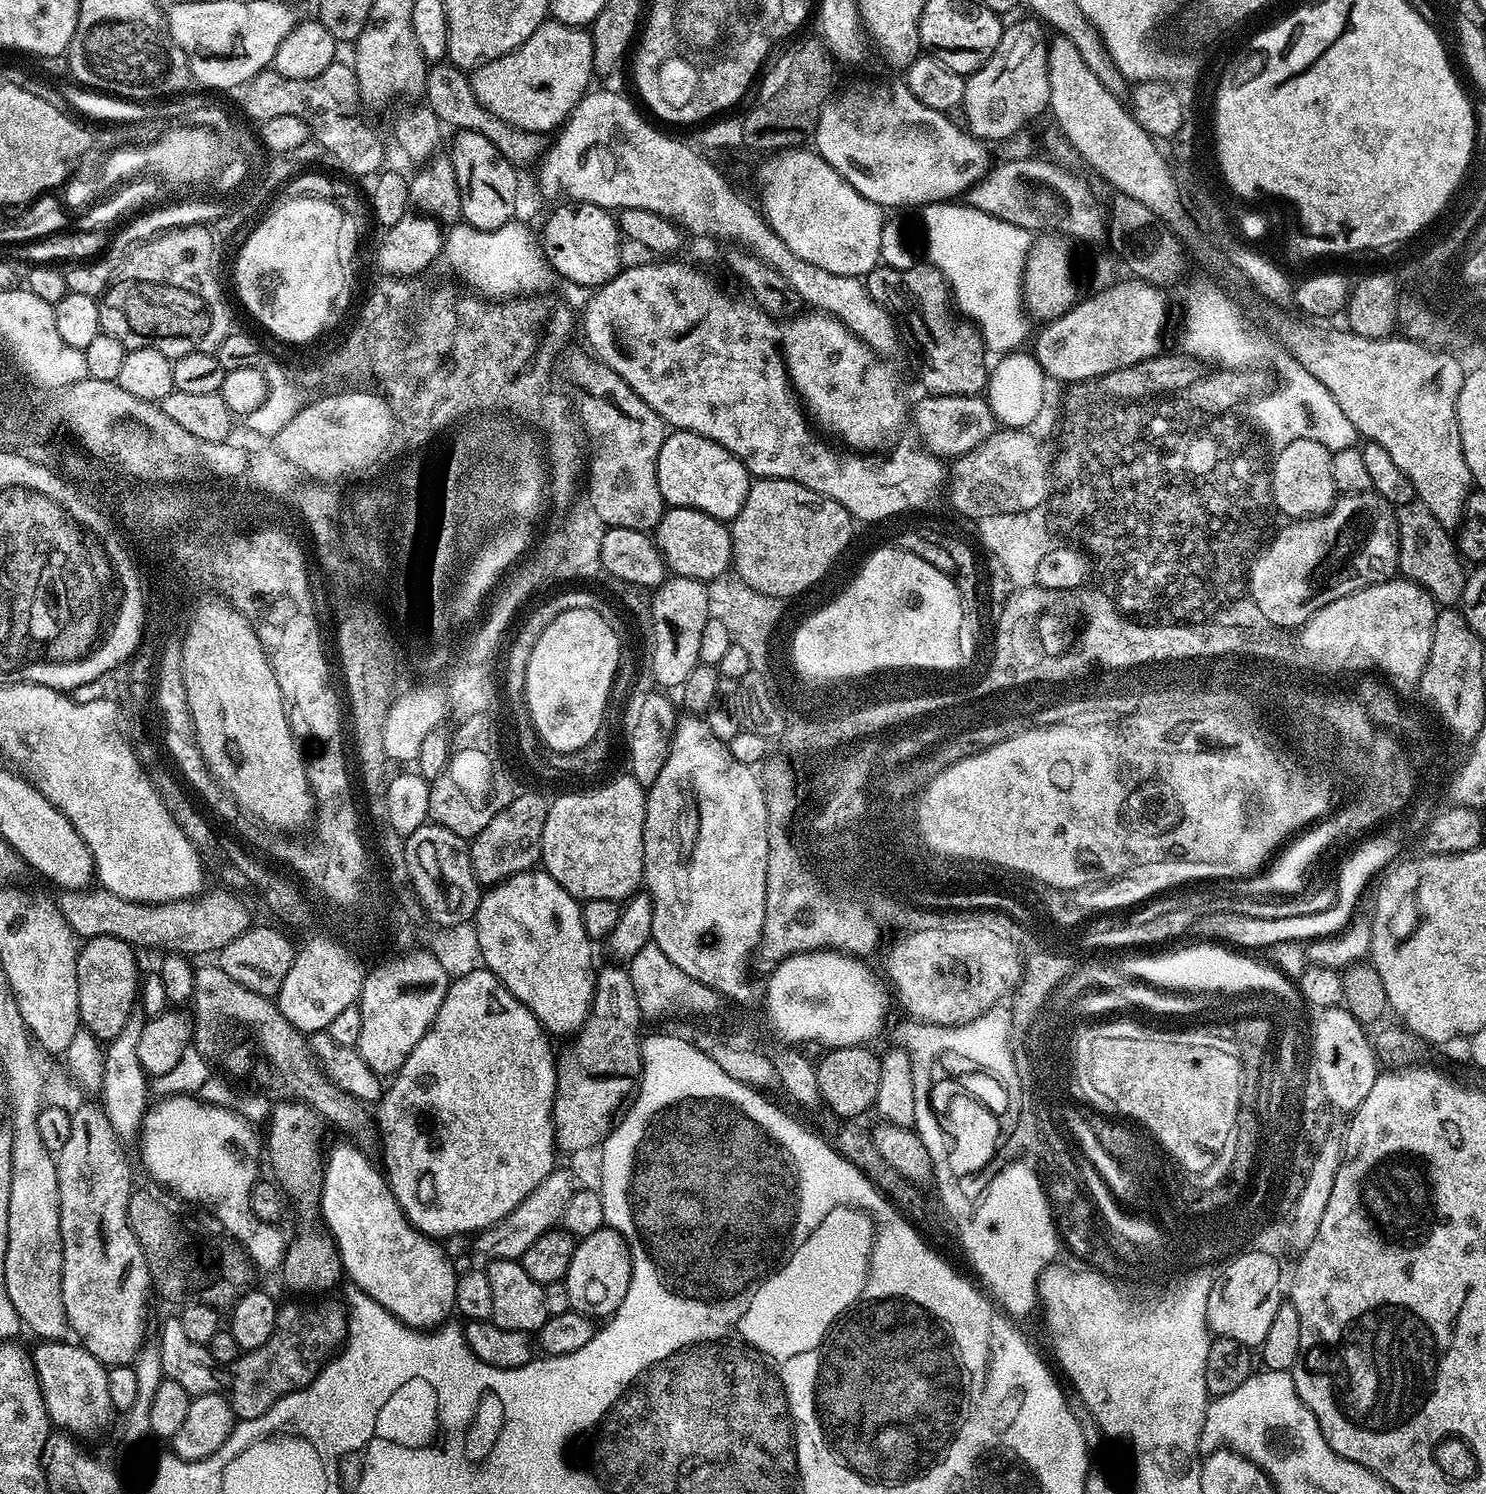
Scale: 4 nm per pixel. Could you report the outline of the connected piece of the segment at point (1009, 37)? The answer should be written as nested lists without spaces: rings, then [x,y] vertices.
[[[1020,20],[1003,29],[994,54],[964,81],[964,106],[967,131],[981,142],[995,142],[1010,138],[1021,131],[1027,120],[1048,108],[1048,42],[1041,21]]]

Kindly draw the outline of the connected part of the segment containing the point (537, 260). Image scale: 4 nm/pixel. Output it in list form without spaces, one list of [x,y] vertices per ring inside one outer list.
[[[513,222],[493,232],[456,223],[447,229],[444,252],[452,255],[453,266],[470,283],[477,284],[479,293],[488,298],[510,298],[543,289],[540,287],[550,277],[550,265],[537,237],[529,232],[525,223]]]

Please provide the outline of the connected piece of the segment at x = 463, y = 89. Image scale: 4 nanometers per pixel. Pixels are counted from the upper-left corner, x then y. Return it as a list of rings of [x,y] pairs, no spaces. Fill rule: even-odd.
[[[436,62],[428,69],[428,76],[424,80],[422,89],[423,99],[428,107],[434,110],[434,114],[440,120],[441,125],[452,127],[452,130],[462,132],[477,132],[482,138],[490,138],[494,146],[517,169],[524,170],[527,164],[535,165],[543,157],[549,143],[549,137],[543,132],[527,132],[486,110],[482,102],[478,102],[478,94],[474,94],[472,81],[465,69],[457,68],[451,62]]]

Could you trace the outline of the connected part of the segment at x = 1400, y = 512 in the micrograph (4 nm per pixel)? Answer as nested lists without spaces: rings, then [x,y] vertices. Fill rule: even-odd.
[[[1413,502],[1396,508],[1396,525],[1400,539],[1399,575],[1422,586],[1440,606],[1456,606],[1464,595],[1466,568],[1457,549],[1453,533],[1430,514],[1425,504]]]

